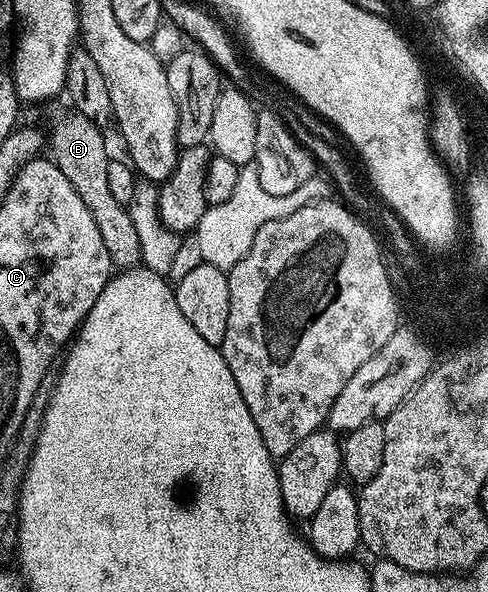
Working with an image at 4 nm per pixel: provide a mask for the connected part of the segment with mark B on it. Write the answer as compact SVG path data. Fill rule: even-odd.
M76 112L61 114L53 122L53 135L47 138L48 147L52 150L51 161L67 176L71 188L79 192L83 204L87 204L95 225L103 235L103 244L111 256L114 267L133 268L141 262L139 252L139 235L135 232L128 209L115 195L111 193L111 183L107 181L107 164L111 161L111 154L105 147L105 138L101 135L102 127L92 122L85 115Z

